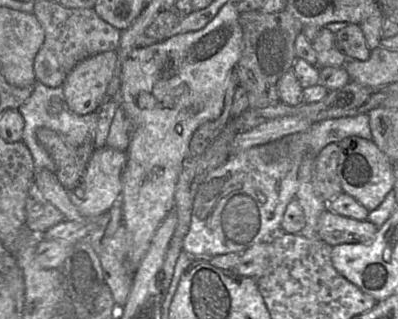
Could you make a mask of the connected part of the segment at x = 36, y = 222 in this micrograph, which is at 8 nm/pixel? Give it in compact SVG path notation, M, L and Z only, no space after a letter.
M33 181L26 199L25 226L33 233L42 234L65 220L62 212L43 196Z

